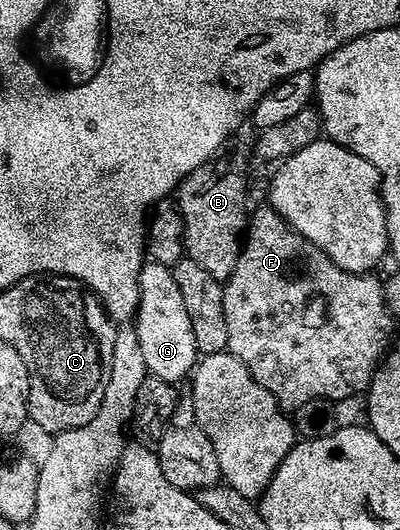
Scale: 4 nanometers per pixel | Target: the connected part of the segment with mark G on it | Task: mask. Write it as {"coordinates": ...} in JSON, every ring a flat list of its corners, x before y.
{"coordinates":[[153,262,143,263,138,285,138,313,134,316,132,327,138,335,140,351,144,353,144,366,149,375,177,385,178,380,185,381,193,373,194,365,200,359,196,338,192,334,192,322,188,319,188,309,180,295,180,286,176,286,171,265]]}

